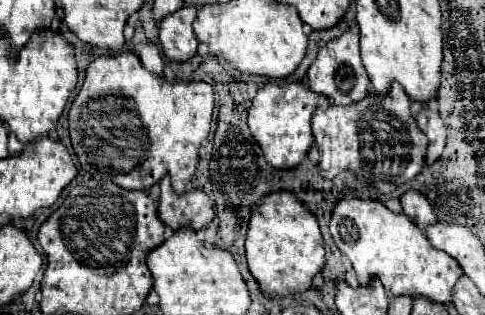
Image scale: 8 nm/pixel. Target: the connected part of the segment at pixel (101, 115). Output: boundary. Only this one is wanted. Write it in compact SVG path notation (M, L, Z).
M126 50L114 56L98 56L86 68L84 84L70 106L70 140L80 166L96 180L112 180L126 190L148 190L164 174L172 176L176 192L184 192L198 164L198 150L210 132L214 88L208 82L168 82L166 76L148 72L142 60Z

